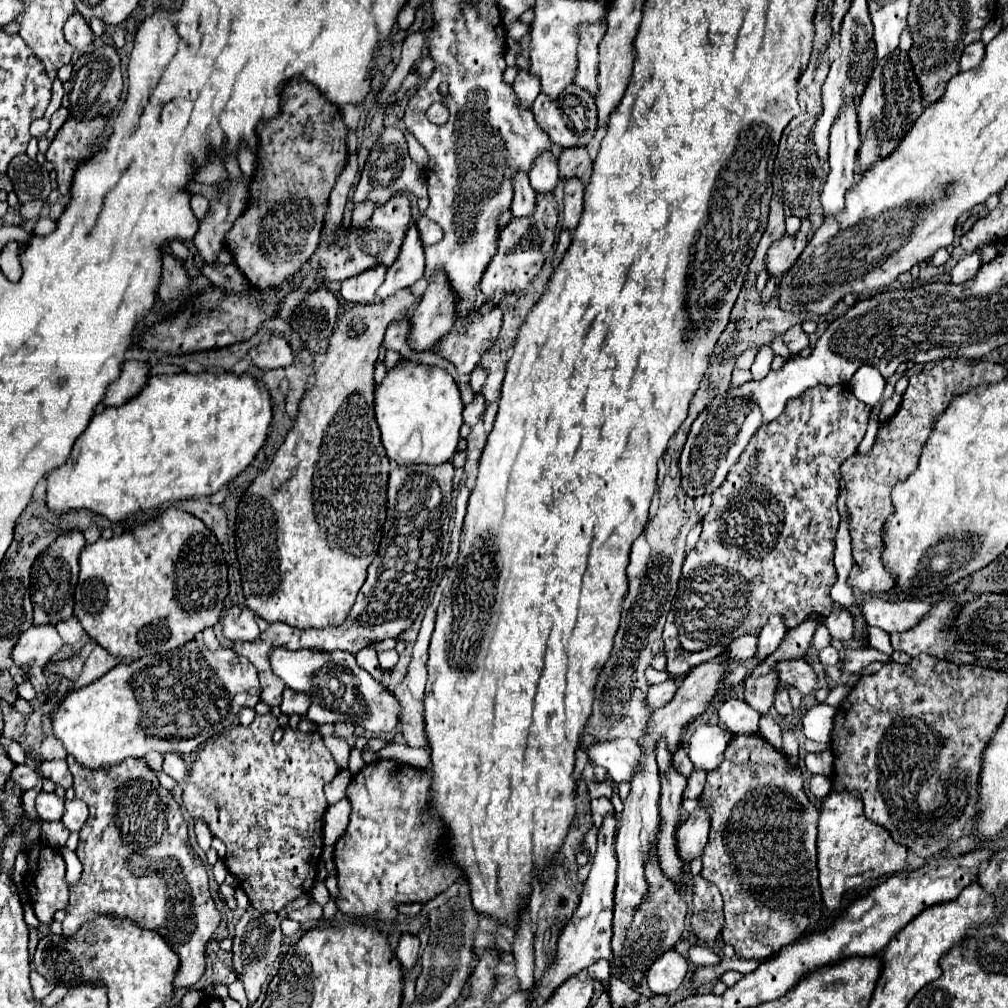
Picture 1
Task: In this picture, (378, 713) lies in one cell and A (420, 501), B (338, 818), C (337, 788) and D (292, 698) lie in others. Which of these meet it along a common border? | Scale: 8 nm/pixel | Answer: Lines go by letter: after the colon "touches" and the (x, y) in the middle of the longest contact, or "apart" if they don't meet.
A: touches (298, 650)
B: apart
C: apart
D: touches (303, 692)

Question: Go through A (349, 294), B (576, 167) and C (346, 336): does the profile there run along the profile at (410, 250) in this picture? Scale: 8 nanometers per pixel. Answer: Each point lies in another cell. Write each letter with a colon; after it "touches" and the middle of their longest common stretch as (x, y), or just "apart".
A: touches (381, 283)
B: apart
C: touches (392, 294)

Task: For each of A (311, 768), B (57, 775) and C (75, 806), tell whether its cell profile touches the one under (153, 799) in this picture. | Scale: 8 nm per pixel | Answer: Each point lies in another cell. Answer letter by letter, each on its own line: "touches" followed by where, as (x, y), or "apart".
A: touches (183, 809)
B: touches (69, 771)
C: touches (88, 811)

